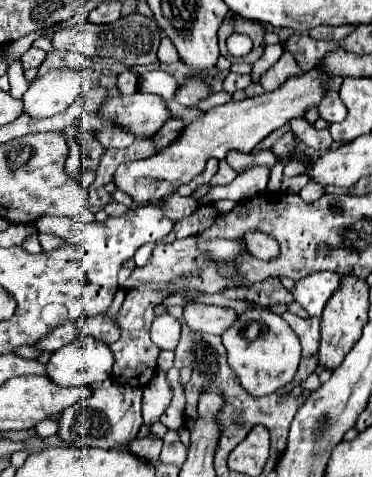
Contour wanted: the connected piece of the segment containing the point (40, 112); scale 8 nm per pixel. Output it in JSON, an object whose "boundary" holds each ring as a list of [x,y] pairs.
{"boundary":[[[49,70],[31,82],[23,94],[23,114],[37,120],[55,116],[89,90],[91,80],[85,74],[77,74],[77,70]]]}

